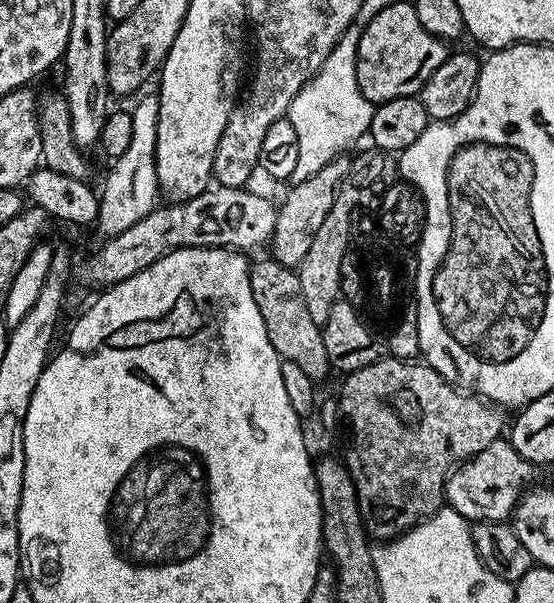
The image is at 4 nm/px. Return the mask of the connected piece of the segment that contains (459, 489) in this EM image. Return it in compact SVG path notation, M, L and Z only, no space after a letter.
M499 439L492 442L475 457L461 462L446 478L445 504L457 511L471 523L479 521L511 520L514 508L523 493L527 492L530 480L536 473L535 466L526 461L512 448L509 440Z

